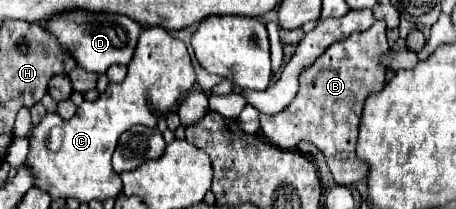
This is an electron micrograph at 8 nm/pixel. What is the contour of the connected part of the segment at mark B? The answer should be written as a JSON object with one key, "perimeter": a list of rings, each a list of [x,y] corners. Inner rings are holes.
{"perimeter":[[[374,21],[374,25],[362,33],[352,33],[348,39],[338,41],[334,45],[330,45],[310,67],[302,69],[300,77],[298,77],[298,93],[292,99],[292,103],[282,109],[276,115],[266,115],[260,113],[260,129],[266,135],[266,139],[278,147],[284,149],[294,149],[298,141],[310,141],[314,143],[326,157],[326,163],[334,175],[334,181],[338,185],[354,185],[358,181],[362,181],[366,177],[366,167],[362,165],[362,161],[356,159],[356,137],[358,137],[358,125],[360,125],[360,115],[362,115],[362,105],[364,105],[364,97],[370,93],[376,93],[384,87],[386,83],[386,73],[388,69],[382,65],[382,57],[386,57],[390,53],[388,41],[386,41],[386,25],[384,21]]]}

